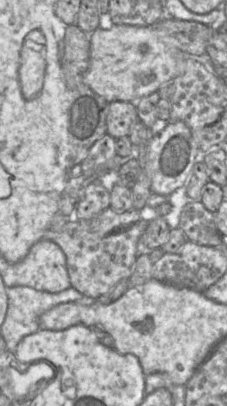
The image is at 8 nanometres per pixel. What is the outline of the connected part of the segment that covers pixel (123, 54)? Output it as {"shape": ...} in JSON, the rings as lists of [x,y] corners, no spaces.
{"shape":[[[114,24],[107,30],[98,27],[90,34],[89,39],[90,65],[83,74],[83,81],[108,103],[126,101],[136,105],[137,100],[158,91],[163,83],[173,81],[178,75],[178,48],[174,46],[174,40],[167,33],[162,33],[155,26]]]}

